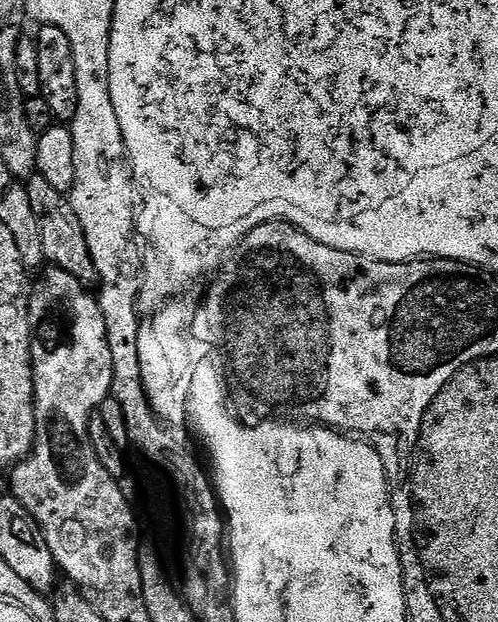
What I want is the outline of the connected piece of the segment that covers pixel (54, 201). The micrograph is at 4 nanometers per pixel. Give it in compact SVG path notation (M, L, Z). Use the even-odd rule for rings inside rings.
M37 173L30 176L25 189L28 201L32 201L32 213L36 213L40 225L40 241L44 244L46 263L70 273L84 284L93 284L92 281L98 279L98 270L88 249L88 237L84 237L84 225L80 225L80 217L76 217L76 209L72 209L69 198L63 192L52 189L52 185L48 185L48 181Z

